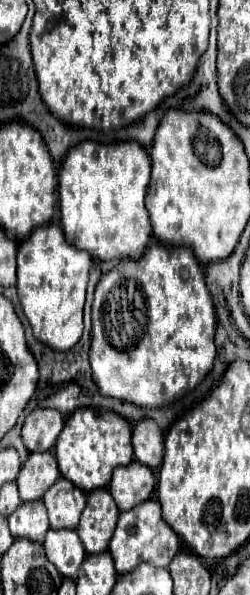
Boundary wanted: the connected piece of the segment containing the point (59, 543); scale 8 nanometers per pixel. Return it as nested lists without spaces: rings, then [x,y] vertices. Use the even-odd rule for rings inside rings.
[[[48,530],[44,540],[48,560],[64,578],[76,578],[76,572],[86,558],[86,550],[76,530]]]

